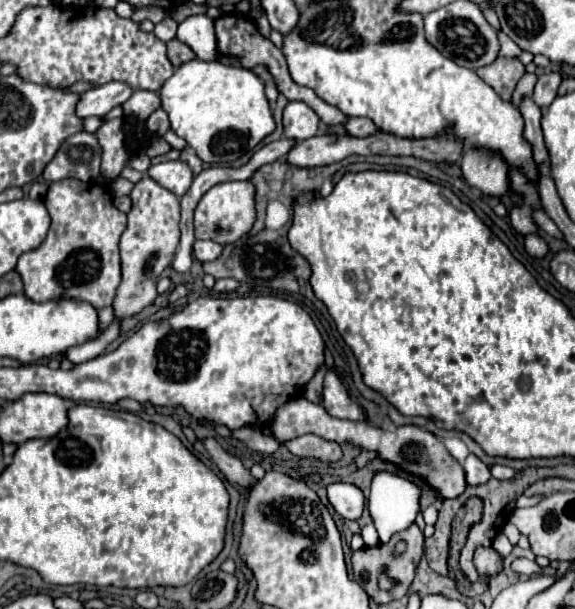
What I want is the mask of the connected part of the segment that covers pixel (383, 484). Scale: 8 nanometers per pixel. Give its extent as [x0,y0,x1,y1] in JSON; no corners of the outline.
[369,472,419,544]

